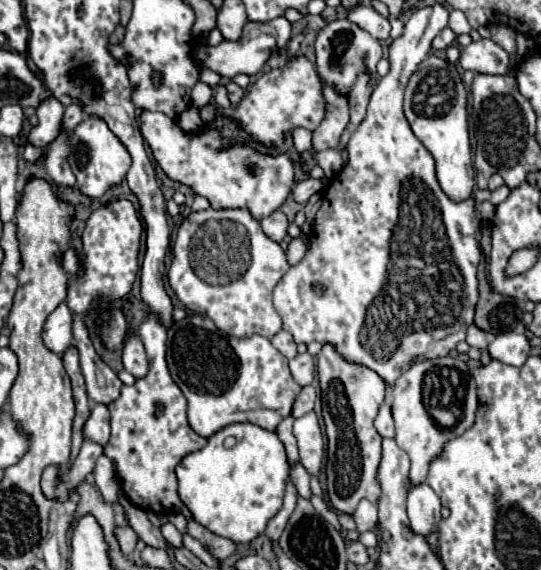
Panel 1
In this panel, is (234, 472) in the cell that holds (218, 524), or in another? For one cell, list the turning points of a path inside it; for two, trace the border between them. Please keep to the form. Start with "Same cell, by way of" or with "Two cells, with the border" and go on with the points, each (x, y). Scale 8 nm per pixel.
Same cell, by way of (220, 524), (228, 499)

